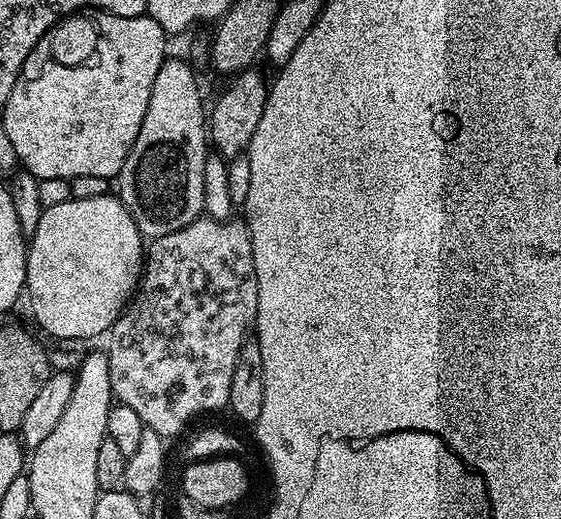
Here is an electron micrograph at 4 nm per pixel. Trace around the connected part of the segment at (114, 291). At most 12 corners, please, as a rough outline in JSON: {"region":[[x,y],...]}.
{"region":[[113,194],[44,209],[27,300],[53,337],[108,333],[145,242]]}

